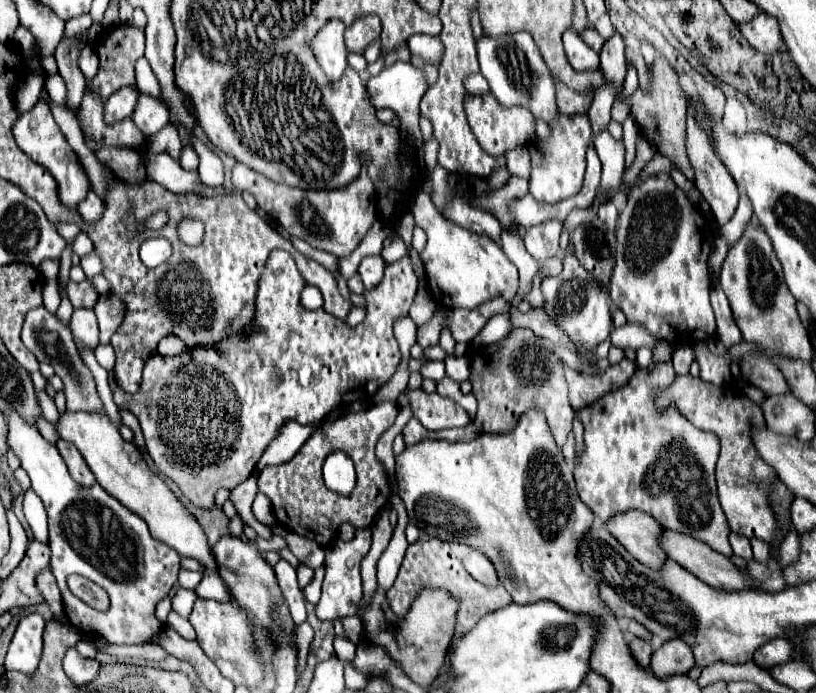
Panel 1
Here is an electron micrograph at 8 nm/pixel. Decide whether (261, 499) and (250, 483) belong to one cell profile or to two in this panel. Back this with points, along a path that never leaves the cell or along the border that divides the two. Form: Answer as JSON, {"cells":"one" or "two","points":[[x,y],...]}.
{"cells":"two","points":[[259,492],[255,497],[255,500],[253,501],[252,512],[254,516],[260,522],[262,522],[262,524],[267,524],[271,528]]}

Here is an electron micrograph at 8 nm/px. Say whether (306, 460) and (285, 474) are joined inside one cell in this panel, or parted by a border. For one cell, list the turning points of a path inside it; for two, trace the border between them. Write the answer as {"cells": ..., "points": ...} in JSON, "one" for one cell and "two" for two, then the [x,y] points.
{"cells":"one","points":[[290,468]]}

